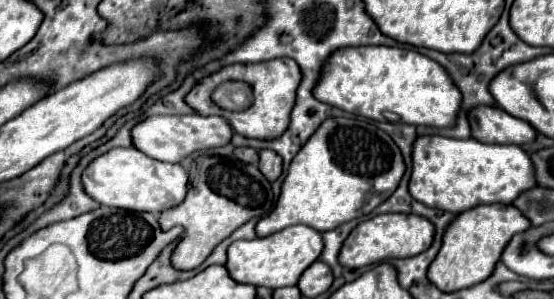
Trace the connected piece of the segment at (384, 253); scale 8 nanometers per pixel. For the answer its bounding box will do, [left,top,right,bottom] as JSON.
[340,215,434,269]

